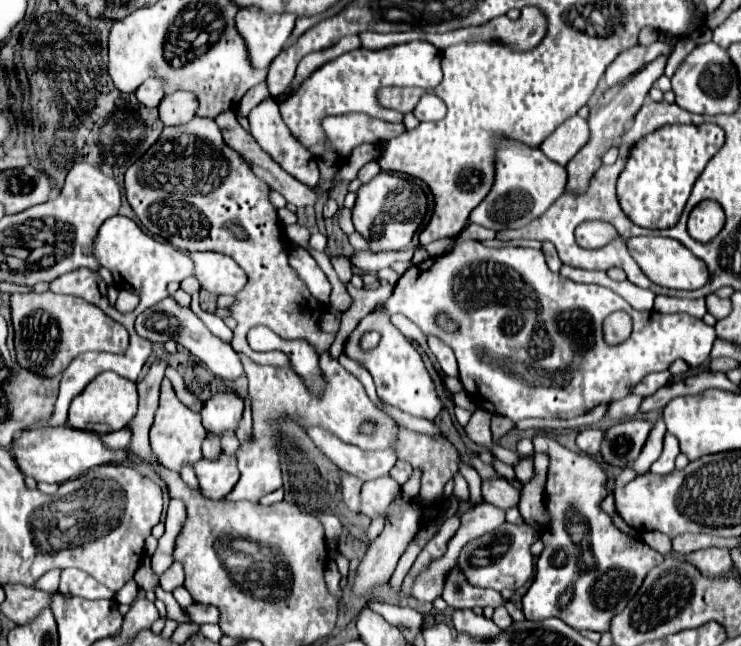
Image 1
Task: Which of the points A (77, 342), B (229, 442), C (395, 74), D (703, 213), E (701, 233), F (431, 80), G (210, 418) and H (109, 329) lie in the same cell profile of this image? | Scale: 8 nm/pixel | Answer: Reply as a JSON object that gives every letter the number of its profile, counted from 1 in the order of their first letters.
{"A":1,"B":2,"C":3,"D":4,"E":4,"F":3,"G":5,"H":1}

